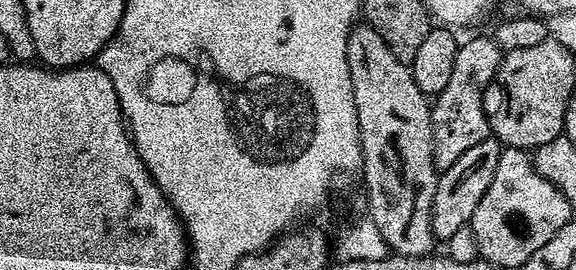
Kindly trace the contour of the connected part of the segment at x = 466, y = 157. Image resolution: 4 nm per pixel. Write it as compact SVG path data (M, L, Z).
M495 139L478 143L437 176L432 204L432 236L437 242L447 243L450 235L471 222L478 203L482 203L482 195L486 195L486 187L490 187L490 179L494 179L494 171L498 171L501 148Z

